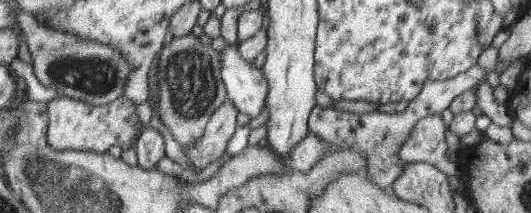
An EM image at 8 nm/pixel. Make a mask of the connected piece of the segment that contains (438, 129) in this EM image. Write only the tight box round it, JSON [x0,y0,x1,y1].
[398,115,462,176]

